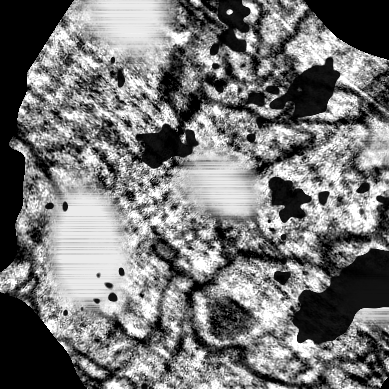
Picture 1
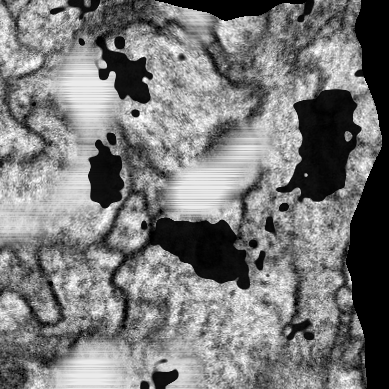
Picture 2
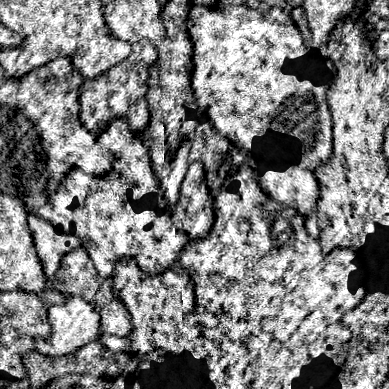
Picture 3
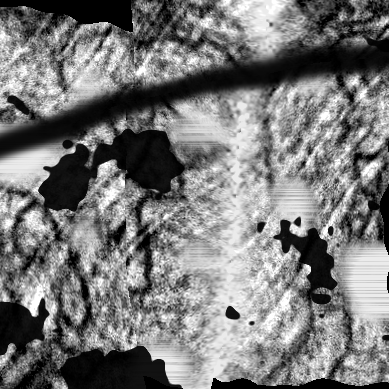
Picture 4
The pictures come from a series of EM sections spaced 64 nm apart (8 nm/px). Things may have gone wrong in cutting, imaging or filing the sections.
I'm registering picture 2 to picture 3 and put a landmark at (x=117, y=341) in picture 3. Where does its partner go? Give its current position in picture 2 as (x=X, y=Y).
(x=49, y=330)

